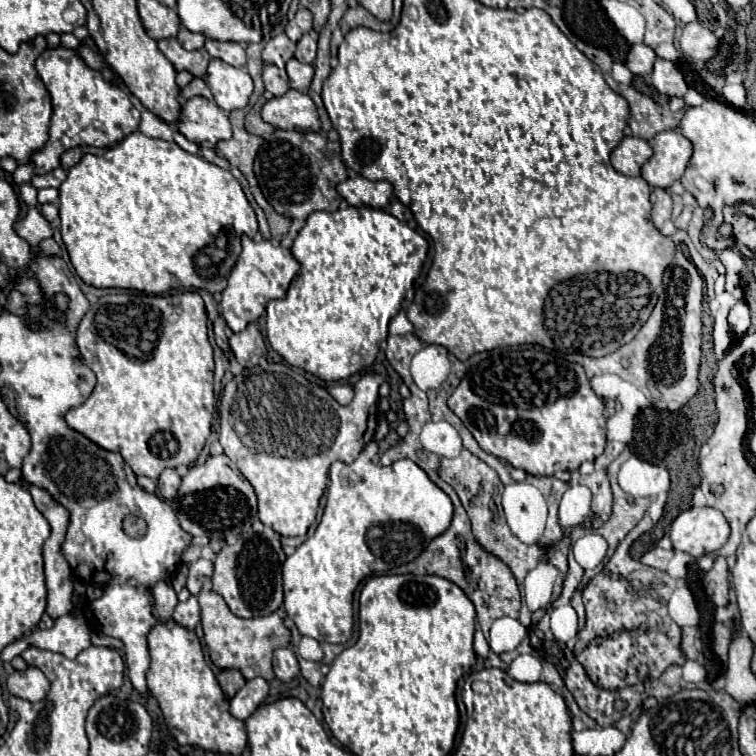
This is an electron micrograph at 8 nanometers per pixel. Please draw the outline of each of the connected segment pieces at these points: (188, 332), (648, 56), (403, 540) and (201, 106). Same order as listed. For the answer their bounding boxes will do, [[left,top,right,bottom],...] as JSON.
[[65,291,215,479],[625,43,657,75],[283,457,453,643],[177,97,231,145]]

